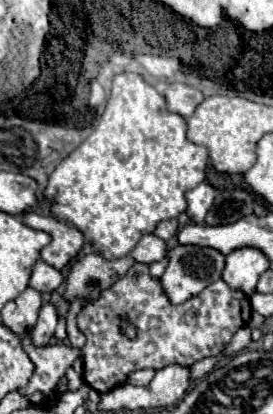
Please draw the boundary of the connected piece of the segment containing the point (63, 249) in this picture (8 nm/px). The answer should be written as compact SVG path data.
M28 211L22 215L22 223L32 229L46 231L52 237L52 241L40 253L40 259L54 269L62 269L70 261L70 257L78 255L84 245L84 237L76 227L66 225L64 221L58 221L54 217L42 217L34 211Z

